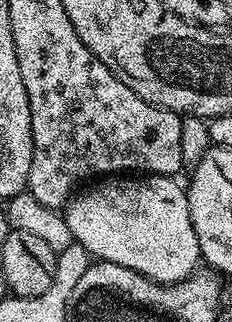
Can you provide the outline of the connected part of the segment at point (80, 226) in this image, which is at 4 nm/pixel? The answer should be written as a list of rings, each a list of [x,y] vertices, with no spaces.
[[[128,174],[123,178],[104,178],[88,186],[93,188],[77,191],[62,212],[64,221],[70,226],[73,241],[82,245],[97,261],[126,266],[159,284],[177,284],[179,280],[193,275],[202,260],[200,243],[198,234],[194,234],[185,185],[178,181],[170,176]]]

